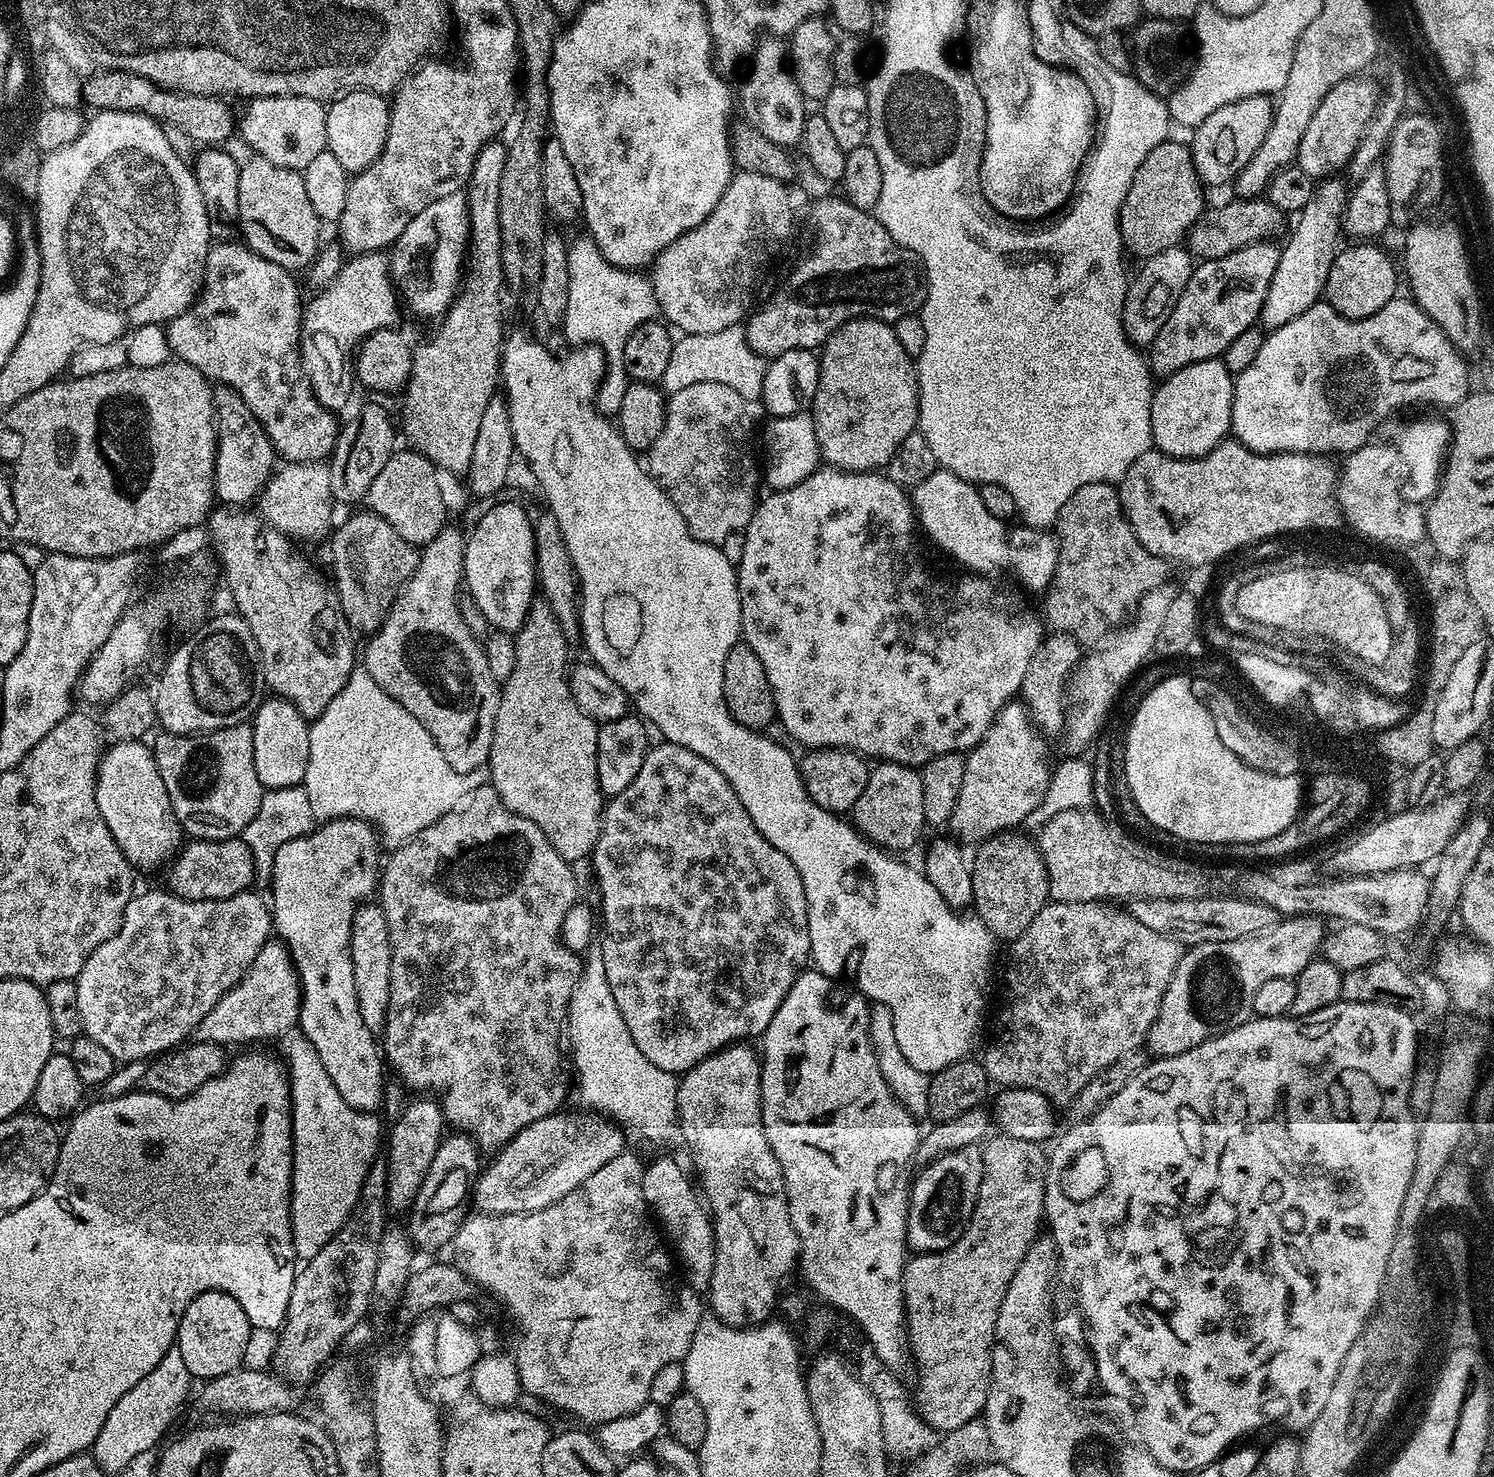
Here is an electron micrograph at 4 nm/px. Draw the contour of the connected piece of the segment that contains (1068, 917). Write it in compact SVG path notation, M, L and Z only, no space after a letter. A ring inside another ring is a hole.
M1052 900L1044 905L1038 914L1034 914L1034 922L1026 926L1023 934L1017 940L1011 941L1008 952L1008 969L1004 972L1004 1005L996 1016L996 1025L992 1028L992 1041L982 1055L982 1063L989 1081L996 1086L1009 1088L1029 1088L1042 1094L1053 1106L1067 1106L1076 1097L1078 1090L1086 1086L1090 1078L1098 1075L1106 1066L1113 1064L1117 1058L1125 1055L1136 1043L1143 1041L1148 1034L1158 1010L1160 998L1165 986L1182 955L1182 945L1174 938L1166 938L1166 934L1158 934L1150 926L1144 926L1134 918L1131 911L1122 909L1112 902L1104 900Z

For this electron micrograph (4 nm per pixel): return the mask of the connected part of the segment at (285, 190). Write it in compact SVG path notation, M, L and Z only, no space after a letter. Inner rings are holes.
M265 156L246 162L238 178L238 225L243 243L262 258L289 270L307 269L321 247L322 221L306 194L304 177L297 169L283 168Z

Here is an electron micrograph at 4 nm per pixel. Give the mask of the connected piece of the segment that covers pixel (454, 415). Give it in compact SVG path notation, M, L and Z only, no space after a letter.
M489 142L485 144L484 149L478 154L478 158L472 167L472 175L466 181L466 195L468 198L468 247L466 249L466 279L461 283L454 299L447 305L446 311L443 313L440 325L432 332L429 340L424 340L419 345L415 345L412 354L412 373L406 385L404 396L404 432L408 435L408 440L413 449L421 452L431 464L435 464L437 469L444 470L449 468L452 472L467 473L470 466L470 460L474 458L474 442L478 438L478 426L482 426L482 414L486 414L486 406L490 402L490 398L497 395L498 381L500 380L500 354L502 351L502 343L506 336L506 327L500 322L500 292L505 287L502 262L500 261L500 234L499 234L499 218L498 218L498 188L499 179L502 175L503 164L506 162L508 149L500 142Z

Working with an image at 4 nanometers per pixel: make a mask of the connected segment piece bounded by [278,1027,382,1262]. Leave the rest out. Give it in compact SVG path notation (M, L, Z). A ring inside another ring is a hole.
M299 1027L280 1037L278 1047L292 1085L292 1245L297 1257L306 1262L338 1234L354 1210L368 1167L377 1159L376 1151L381 1151L382 1132L380 1136L379 1115L351 1108L346 1098L338 1094L338 1086L326 1074L326 1066L322 1066L314 1046Z

